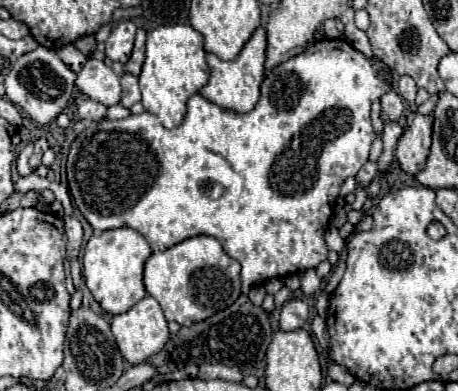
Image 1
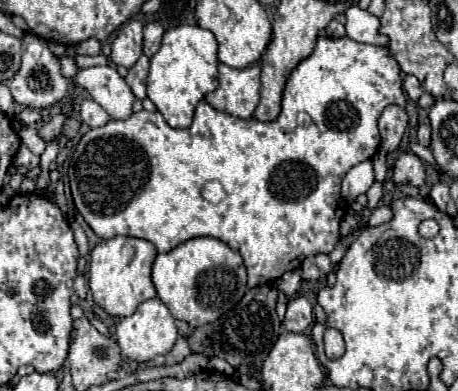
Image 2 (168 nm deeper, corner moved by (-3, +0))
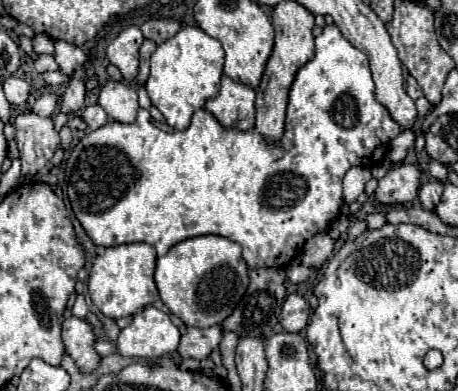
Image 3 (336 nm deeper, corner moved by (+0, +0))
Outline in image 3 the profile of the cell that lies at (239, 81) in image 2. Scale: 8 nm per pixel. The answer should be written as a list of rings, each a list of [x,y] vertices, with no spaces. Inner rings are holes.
[[[222,76],[218,96],[204,106],[222,126],[248,130],[254,126],[254,88]]]

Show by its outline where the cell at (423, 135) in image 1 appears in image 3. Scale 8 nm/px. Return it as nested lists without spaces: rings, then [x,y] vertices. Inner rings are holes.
[[[402,162],[388,170],[388,174],[378,182],[374,198],[382,204],[406,204],[418,198],[420,190],[420,170],[414,164]]]

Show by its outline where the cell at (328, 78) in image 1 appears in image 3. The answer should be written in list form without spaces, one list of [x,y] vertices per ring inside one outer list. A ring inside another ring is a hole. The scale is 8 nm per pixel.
[[[332,24],[332,26],[324,26],[324,32],[316,38],[316,56],[306,62],[290,88],[290,96],[288,96],[288,110],[286,110],[286,126],[284,126],[284,136],[278,142],[268,142],[262,134],[258,134],[254,128],[250,130],[238,130],[238,128],[224,128],[210,112],[206,112],[204,108],[196,110],[192,116],[192,122],[186,130],[172,130],[168,126],[158,124],[148,110],[140,108],[138,110],[138,118],[130,124],[122,124],[122,122],[108,122],[102,128],[88,132],[72,150],[70,158],[66,160],[66,168],[64,168],[64,178],[66,178],[66,192],[72,204],[72,210],[76,214],[76,218],[80,220],[82,228],[86,230],[86,234],[94,240],[96,246],[116,246],[116,244],[128,244],[128,242],[146,242],[150,246],[156,248],[158,256],[166,254],[174,244],[194,238],[194,236],[204,236],[204,234],[216,234],[216,236],[224,236],[230,238],[232,242],[238,242],[242,246],[242,256],[248,264],[248,270],[258,270],[258,268],[288,268],[290,262],[298,256],[298,252],[302,250],[302,246],[316,234],[326,234],[330,224],[340,216],[340,208],[342,208],[342,178],[344,174],[352,168],[352,166],[369,166],[372,168],[377,165],[387,152],[389,142],[392,142],[398,134],[402,132],[400,124],[396,120],[392,120],[390,112],[386,110],[386,106],[382,106],[376,96],[374,96],[374,80],[370,74],[370,66],[368,66],[368,56],[354,48],[346,38],[342,38],[340,30]]]

